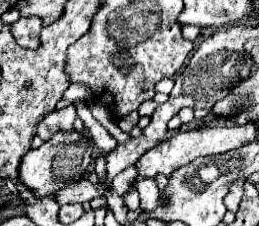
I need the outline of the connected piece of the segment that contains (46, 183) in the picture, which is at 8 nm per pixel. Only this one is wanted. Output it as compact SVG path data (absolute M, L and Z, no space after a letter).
M55 134L51 140L43 142L39 148L29 150L21 164L19 164L19 182L27 186L33 196L55 196L59 190L63 190L69 182L79 182L87 166L91 164L91 154L93 154L93 144L87 134Z

